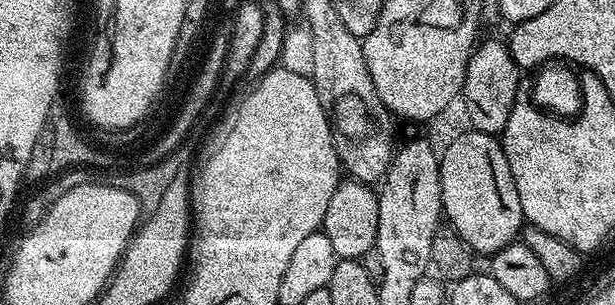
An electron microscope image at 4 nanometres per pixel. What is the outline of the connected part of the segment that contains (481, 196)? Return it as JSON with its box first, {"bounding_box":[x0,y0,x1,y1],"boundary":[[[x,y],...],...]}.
{"bounding_box":[439,131,523,255],"boundary":[[[470,131],[460,135],[439,160],[444,216],[474,254],[492,255],[514,244],[522,232],[523,218],[519,191],[515,191],[515,179],[500,140],[492,133]]]}

